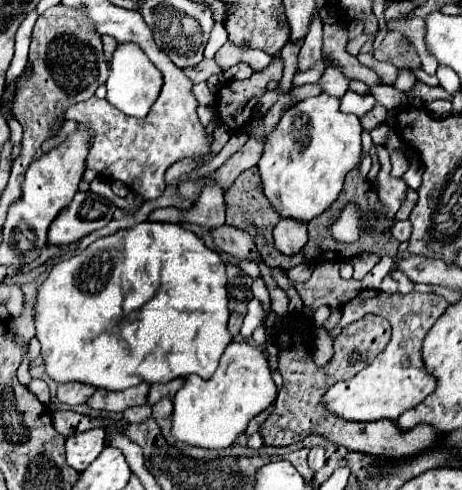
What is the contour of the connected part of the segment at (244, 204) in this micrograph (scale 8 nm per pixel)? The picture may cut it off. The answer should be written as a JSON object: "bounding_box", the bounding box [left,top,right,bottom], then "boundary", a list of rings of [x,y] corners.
{"bounding_box":[225,168,307,270],"boundary":[[[251,168],[249,172],[243,172],[235,180],[235,188],[229,188],[225,192],[225,206],[227,206],[227,224],[249,232],[255,238],[255,244],[257,244],[257,250],[259,250],[261,258],[271,268],[273,266],[281,266],[283,270],[291,270],[293,266],[307,262],[307,254],[305,252],[295,254],[295,256],[285,256],[285,254],[279,254],[277,252],[277,248],[273,244],[271,232],[273,232],[273,228],[275,228],[275,224],[279,222],[281,216],[277,216],[277,212],[273,212],[273,208],[269,208],[269,202],[265,200],[263,192],[261,192],[261,176],[259,176],[259,170],[257,168]]]}

